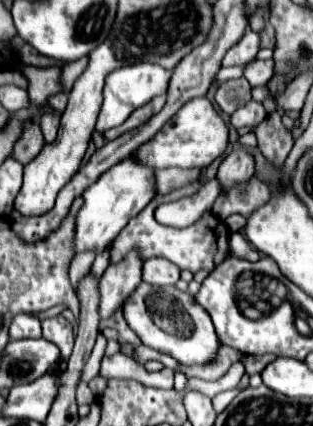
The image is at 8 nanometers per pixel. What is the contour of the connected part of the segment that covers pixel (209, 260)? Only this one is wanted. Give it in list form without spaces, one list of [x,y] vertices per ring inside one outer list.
[[[189,185],[185,189],[177,189],[169,195],[157,195],[139,215],[135,215],[127,225],[125,229],[117,235],[117,239],[113,241],[113,249],[111,249],[111,263],[117,263],[125,257],[127,251],[131,249],[137,249],[141,253],[143,259],[149,259],[149,257],[165,257],[169,259],[171,263],[177,263],[179,269],[189,269],[189,271],[199,271],[199,269],[209,269],[213,271],[223,259],[227,259],[227,255],[231,255],[229,251],[229,231],[227,227],[215,217],[212,211],[205,213],[205,217],[201,217],[199,221],[193,225],[175,229],[175,227],[165,227],[161,223],[155,221],[153,213],[155,209],[161,205],[161,203],[169,203],[169,201],[175,201],[175,199],[181,199],[185,195],[191,195],[195,191],[195,185]]]

